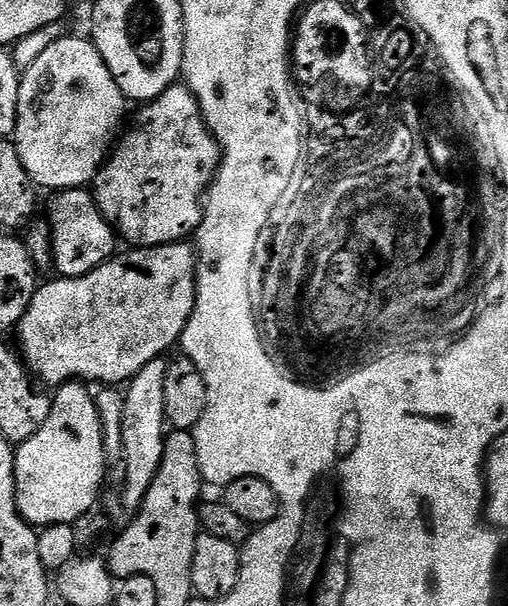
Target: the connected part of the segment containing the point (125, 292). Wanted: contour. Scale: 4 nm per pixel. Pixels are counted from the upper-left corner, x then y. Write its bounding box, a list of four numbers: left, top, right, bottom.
[18,241,196,385]

